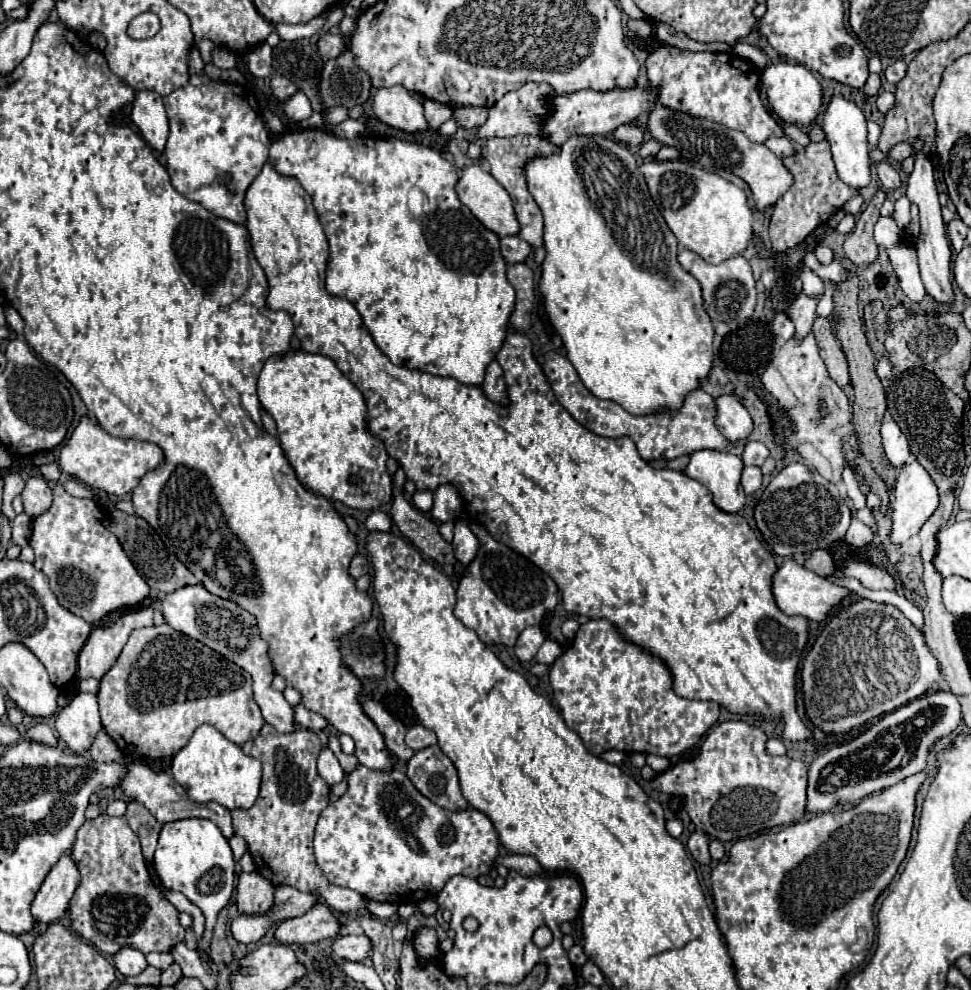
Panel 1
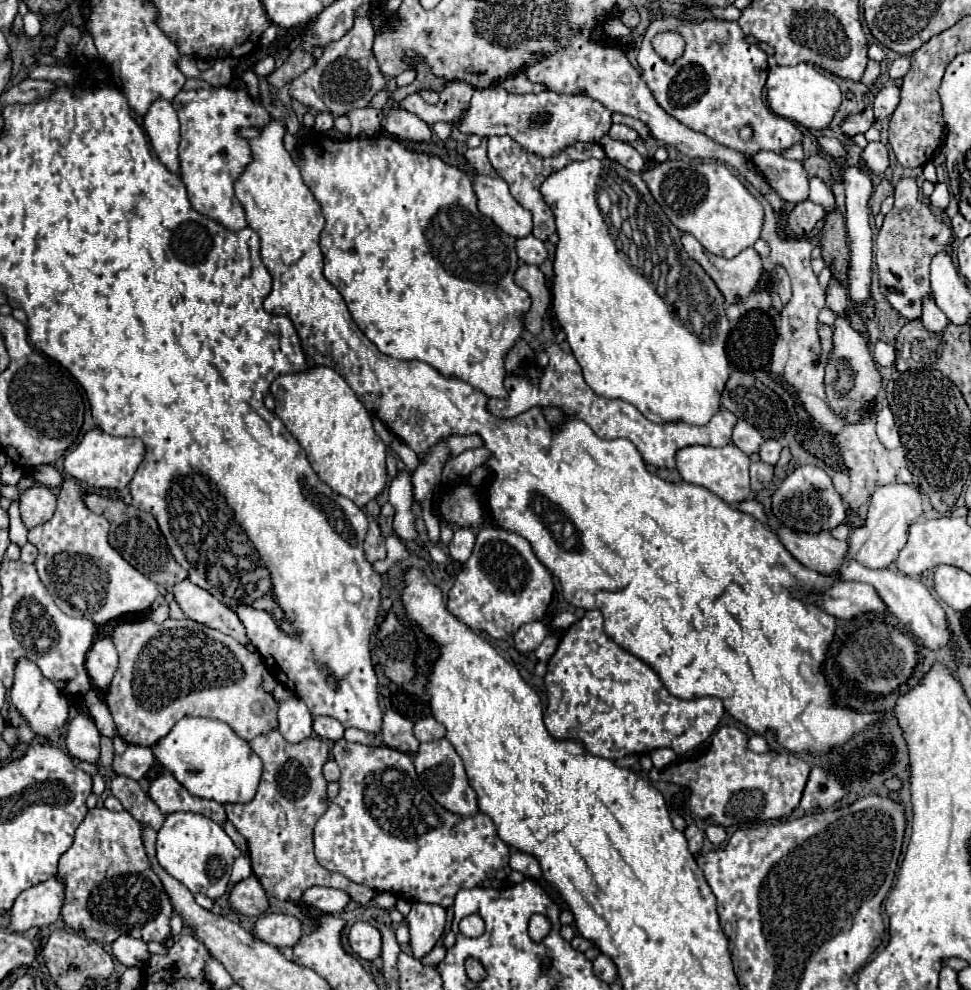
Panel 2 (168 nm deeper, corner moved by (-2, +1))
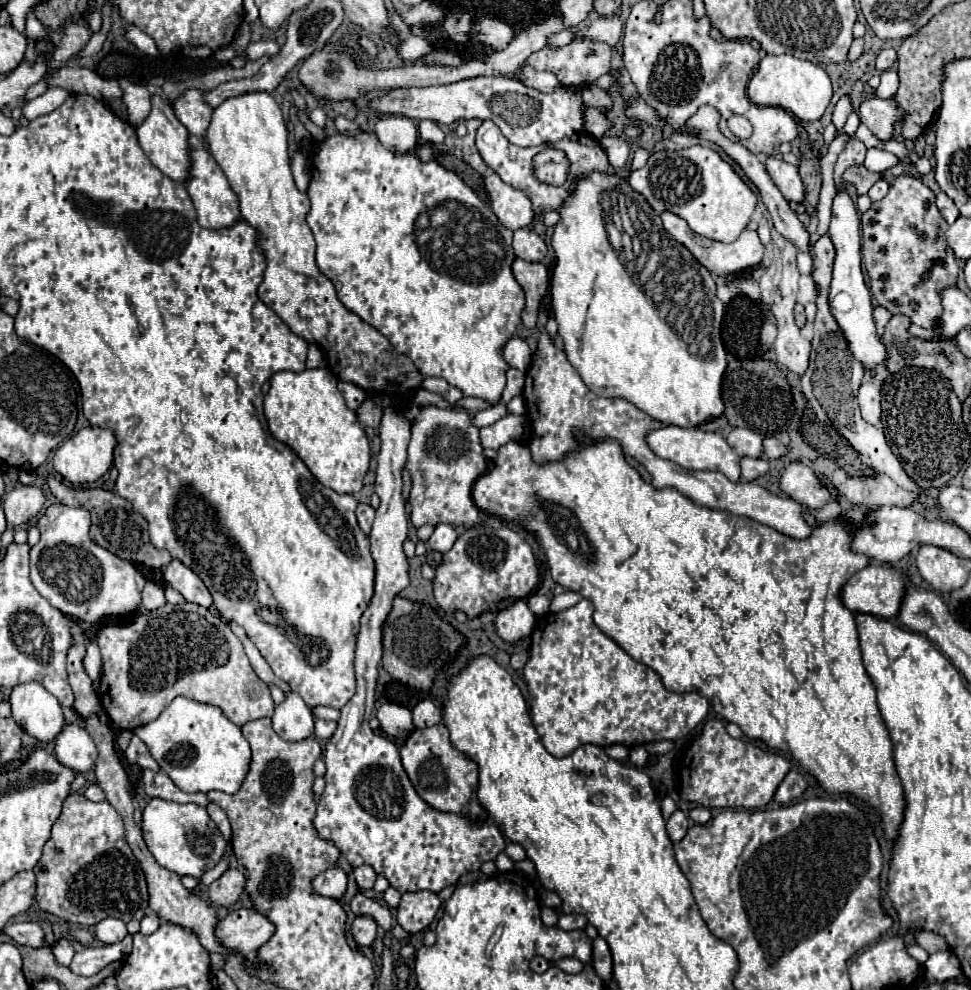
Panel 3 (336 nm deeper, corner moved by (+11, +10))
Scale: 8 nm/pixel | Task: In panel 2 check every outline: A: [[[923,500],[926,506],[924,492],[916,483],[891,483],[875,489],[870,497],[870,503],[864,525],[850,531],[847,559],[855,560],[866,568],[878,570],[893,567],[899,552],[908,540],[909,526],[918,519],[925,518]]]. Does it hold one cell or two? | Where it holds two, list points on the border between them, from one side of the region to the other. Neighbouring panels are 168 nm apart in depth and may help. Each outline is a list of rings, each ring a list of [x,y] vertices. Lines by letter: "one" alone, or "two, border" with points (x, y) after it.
A: one

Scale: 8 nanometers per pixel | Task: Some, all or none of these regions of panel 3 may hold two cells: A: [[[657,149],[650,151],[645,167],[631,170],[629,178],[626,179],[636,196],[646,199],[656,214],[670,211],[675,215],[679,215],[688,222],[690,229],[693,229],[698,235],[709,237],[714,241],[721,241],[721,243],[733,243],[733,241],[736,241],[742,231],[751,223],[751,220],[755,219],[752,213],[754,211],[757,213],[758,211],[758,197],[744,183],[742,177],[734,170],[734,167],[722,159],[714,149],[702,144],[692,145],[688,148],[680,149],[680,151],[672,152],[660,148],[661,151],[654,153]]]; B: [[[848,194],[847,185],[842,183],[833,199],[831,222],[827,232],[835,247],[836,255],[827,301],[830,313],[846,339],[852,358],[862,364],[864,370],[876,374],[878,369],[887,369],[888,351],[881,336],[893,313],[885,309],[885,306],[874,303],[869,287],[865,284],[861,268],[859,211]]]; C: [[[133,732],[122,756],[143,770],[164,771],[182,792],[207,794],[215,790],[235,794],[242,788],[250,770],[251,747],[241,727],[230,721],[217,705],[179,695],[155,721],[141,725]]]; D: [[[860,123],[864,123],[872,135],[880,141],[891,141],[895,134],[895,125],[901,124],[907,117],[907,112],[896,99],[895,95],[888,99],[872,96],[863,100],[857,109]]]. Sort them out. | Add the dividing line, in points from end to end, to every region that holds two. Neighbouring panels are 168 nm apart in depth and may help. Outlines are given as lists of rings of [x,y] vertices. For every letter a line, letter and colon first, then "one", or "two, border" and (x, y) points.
A: one
B: two, border (874, 303), (872, 306), (872, 316), (876, 332), (880, 336)
C: two, border (134, 734), (147, 746), (151, 756), (161, 769)
D: one

